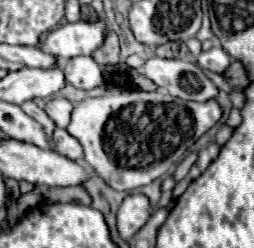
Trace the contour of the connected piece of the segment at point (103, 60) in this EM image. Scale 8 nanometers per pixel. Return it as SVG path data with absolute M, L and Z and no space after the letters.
M109 32L105 36L103 46L93 52L93 60L97 60L99 66L109 66L109 64L119 62L119 38L117 38L117 34Z

